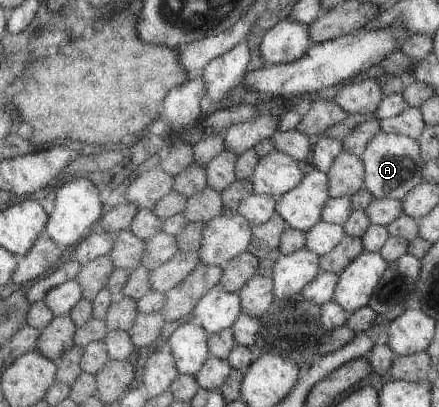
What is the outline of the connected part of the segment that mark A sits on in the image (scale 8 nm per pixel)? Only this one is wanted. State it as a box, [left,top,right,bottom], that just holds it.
[359,130,423,200]

